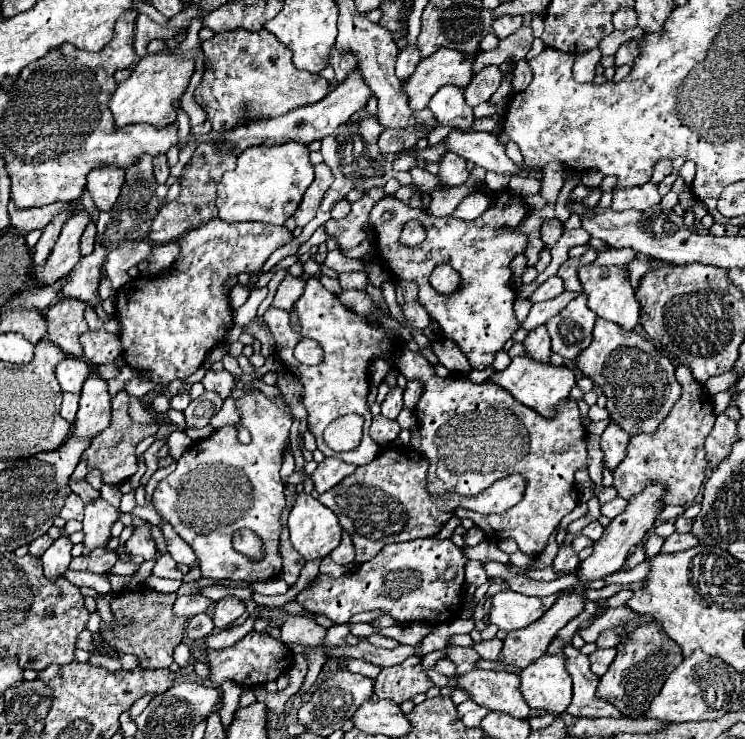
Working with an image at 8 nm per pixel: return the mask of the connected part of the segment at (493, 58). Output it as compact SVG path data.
M522 26L522 30L518 30L516 34L500 40L498 48L494 48L492 52L478 52L476 62L474 62L474 72L480 72L484 66L490 64L504 64L508 60L522 60L526 58L526 52L530 50L534 40L532 28Z

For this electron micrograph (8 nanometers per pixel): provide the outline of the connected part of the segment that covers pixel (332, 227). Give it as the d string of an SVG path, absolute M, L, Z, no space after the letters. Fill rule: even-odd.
M370 188L364 198L360 198L358 202L352 204L352 212L342 218L340 222L326 222L324 228L330 236L338 238L338 244L342 250L352 250L356 248L362 240L368 238L368 234L364 232L364 226L368 224L368 212L372 210L374 202L384 198L384 190L382 188Z

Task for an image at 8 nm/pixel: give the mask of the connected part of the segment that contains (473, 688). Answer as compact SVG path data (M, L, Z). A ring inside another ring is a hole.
M472 670L464 676L458 676L458 686L470 692L470 698L480 704L512 704L512 706L486 706L488 710L506 712L516 718L532 718L542 716L542 710L534 710L526 706L520 692L520 676L510 672L494 672L494 670Z

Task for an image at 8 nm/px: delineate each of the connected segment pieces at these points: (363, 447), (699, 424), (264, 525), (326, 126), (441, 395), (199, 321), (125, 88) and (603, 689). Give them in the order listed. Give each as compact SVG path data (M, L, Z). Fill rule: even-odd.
M308 278L306 280L304 294L296 300L294 310L300 316L300 326L302 326L300 334L296 334L290 328L290 324L288 324L290 316L288 316L286 310L266 310L264 322L266 322L266 326L270 328L270 332L274 336L276 356L280 356L282 364L302 384L302 390L304 390L302 392L302 402L304 402L304 406L308 410L308 430L314 432L318 448L324 452L324 456L338 456L338 458L342 458L346 462L352 462L356 466L364 466L364 464L372 462L378 456L378 452L380 452L380 446L368 434L368 428L370 428L370 422L372 422L372 413L369 406L366 405L370 387L368 378L366 378L368 364L372 360L380 358L382 354L392 352L396 348L396 342L384 334L382 326L370 324L366 318L359 316L352 310L348 310L338 300L338 296L334 292L326 290L322 286L322 282L316 280L316 278ZM300 338L314 338L322 346L324 358L322 358L320 364L306 366L306 364L300 364L294 358L294 346L298 344ZM350 412L362 414L362 418L364 418L362 442L360 442L358 448L354 448L350 452L334 452L324 442L322 432L326 430L326 426L334 418L340 418L340 416L350 414Z
M686 366L676 368L678 384L682 386L680 400L672 406L670 414L660 422L660 426L652 434L638 432L630 436L626 458L614 468L614 488L618 490L618 496L624 500L634 498L640 494L648 484L662 484L664 496L662 504L678 504L678 506L690 506L694 504L704 480L706 480L706 452L704 452L704 440L710 434L716 414L714 404L710 400L710 394L706 388L694 380L690 370Z
M248 390L242 398L236 400L236 408L240 414L240 422L216 428L210 438L196 442L188 452L184 452L180 456L180 460L176 462L176 470L158 484L152 498L154 498L156 512L164 520L168 520L174 526L174 530L196 552L204 578L264 582L264 580L276 578L282 568L282 558L278 552L278 538L280 538L280 514L286 506L286 498L284 498L284 484L282 484L278 472L280 472L280 466L284 460L284 452L290 446L292 410L290 410L288 402L284 400L284 394L280 394L278 398L268 398L260 390ZM240 426L252 434L250 444L242 444L238 440ZM240 528L250 528L262 540L262 546L264 546L262 560L250 560L248 556L240 554L232 546L232 536Z
M354 68L350 72L350 78L344 82L344 84L336 84L332 88L332 92L322 98L320 102L316 104L310 104L310 106L302 106L302 108L296 108L284 116L278 116L278 118L268 118L268 120L254 120L246 126L238 126L234 130L230 130L228 134L224 134L220 138L220 142L228 142L230 146L236 146L238 152L250 148L250 146L258 146L258 144L266 144L266 146L272 146L272 144L282 144L282 142L302 142L302 144L310 144L312 140L322 140L324 136L332 134L340 124L344 124L352 114L360 112L368 100L372 98L370 94L370 88L366 86L362 74L358 68Z
M400 350L394 358L394 366L408 382L418 380L424 386L414 410L420 420L422 454L430 462L426 476L428 494L456 492L462 496L476 496L490 486L490 480L520 474L526 488L522 500L514 508L502 514L478 514L458 508L454 514L474 520L488 540L498 542L514 538L524 554L538 556L558 522L576 508L578 490L574 486L574 474L590 462L576 400L568 396L566 402L558 404L558 414L554 418L542 418L496 384L472 384L460 374L440 378L432 364L414 350ZM430 456L438 456L438 462L432 462Z
M214 218L212 222L180 236L180 256L174 262L176 270L168 278L136 278L118 290L116 310L124 362L136 370L150 372L152 382L160 382L164 386L176 378L188 378L194 374L200 368L204 356L224 340L228 328L232 326L232 308L228 302L228 292L222 286L224 280L240 272L258 272L268 256L290 240L292 232L286 226L270 226L262 222L222 222L220 218Z
M170 50L144 56L132 70L130 78L120 82L114 96L110 98L110 110L118 126L126 126L132 122L142 122L150 126L170 126L176 122L178 106L176 102L188 88L188 80L196 72L194 58L182 58Z
M654 620L636 626L626 636L626 642L620 642L616 650L618 654L614 662L610 664L608 672L600 678L598 696L612 702L624 716L640 718L648 710L652 698L660 692L666 678L684 660L682 650L676 642L672 642L672 638L668 638L668 634L662 630L662 624Z

